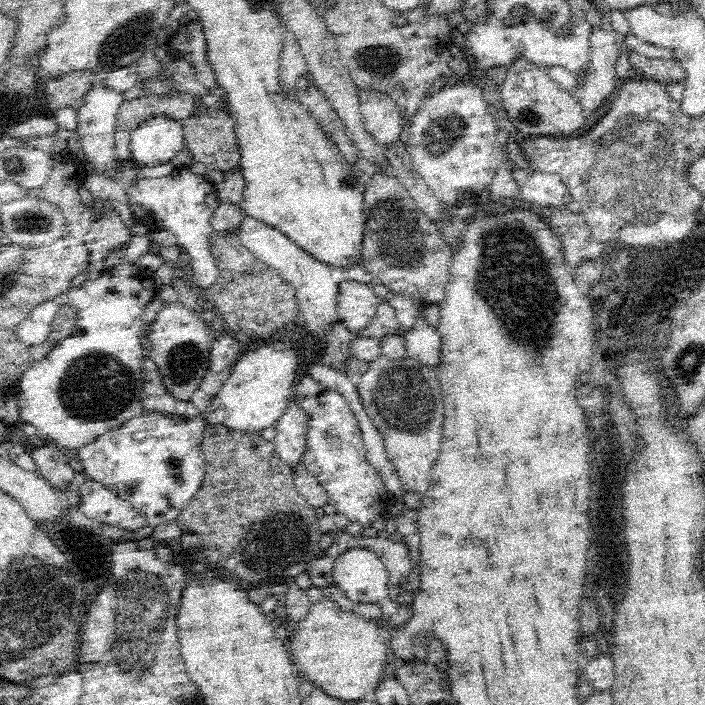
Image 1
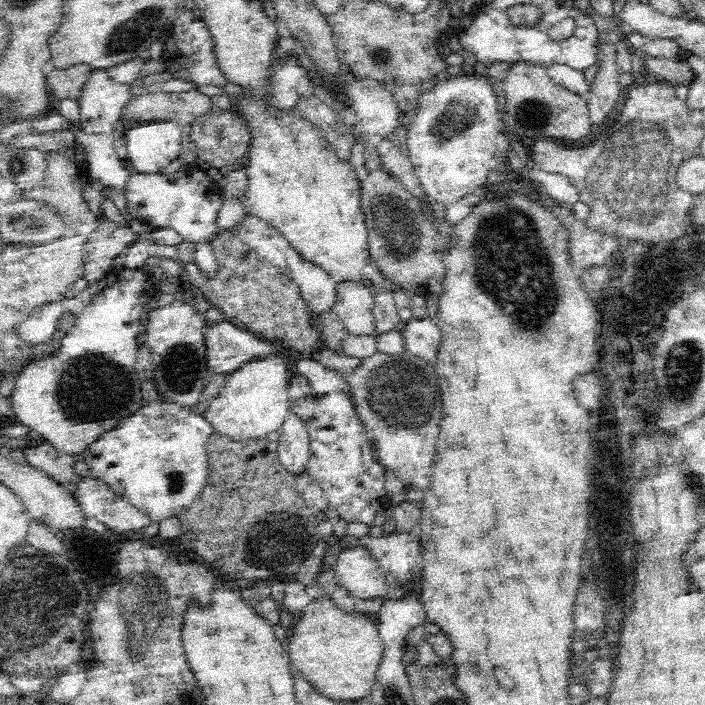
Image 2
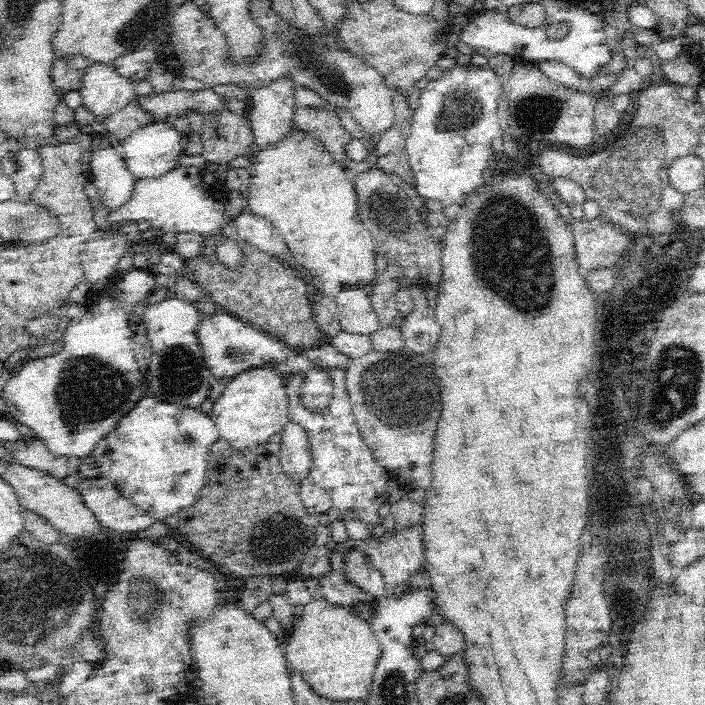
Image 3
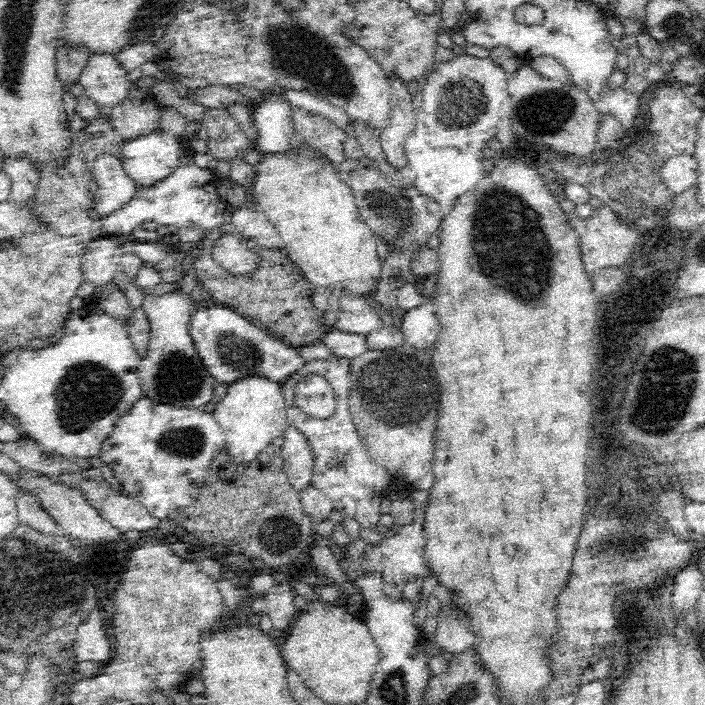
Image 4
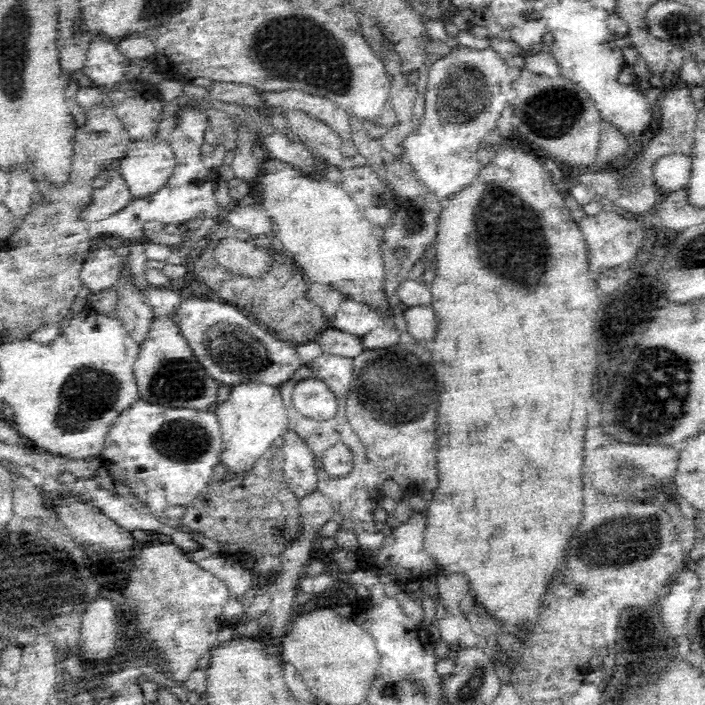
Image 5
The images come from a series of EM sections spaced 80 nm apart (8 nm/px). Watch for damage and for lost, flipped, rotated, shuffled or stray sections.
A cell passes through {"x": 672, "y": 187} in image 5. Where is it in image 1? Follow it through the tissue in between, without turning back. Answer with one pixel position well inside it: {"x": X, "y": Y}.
{"x": 704, "y": 175}

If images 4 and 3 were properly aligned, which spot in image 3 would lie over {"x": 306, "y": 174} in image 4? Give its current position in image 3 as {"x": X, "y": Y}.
{"x": 306, "y": 174}

